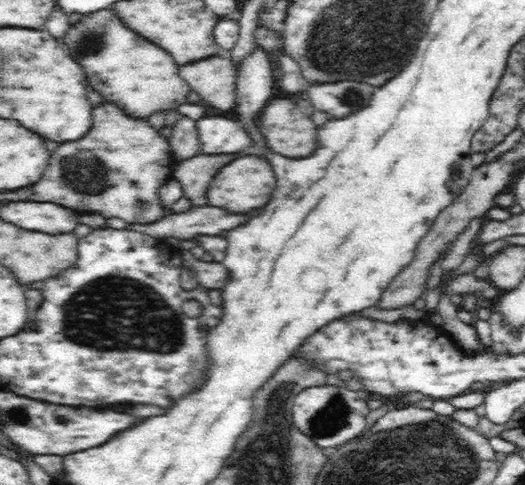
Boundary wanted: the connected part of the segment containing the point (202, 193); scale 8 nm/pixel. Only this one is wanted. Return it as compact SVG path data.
M196 155L191 159L175 163L171 178L179 182L183 199L187 199L192 208L207 207L210 205L207 191L211 187L215 173L223 165L227 165L231 159L235 159L235 157L231 157L231 155Z

